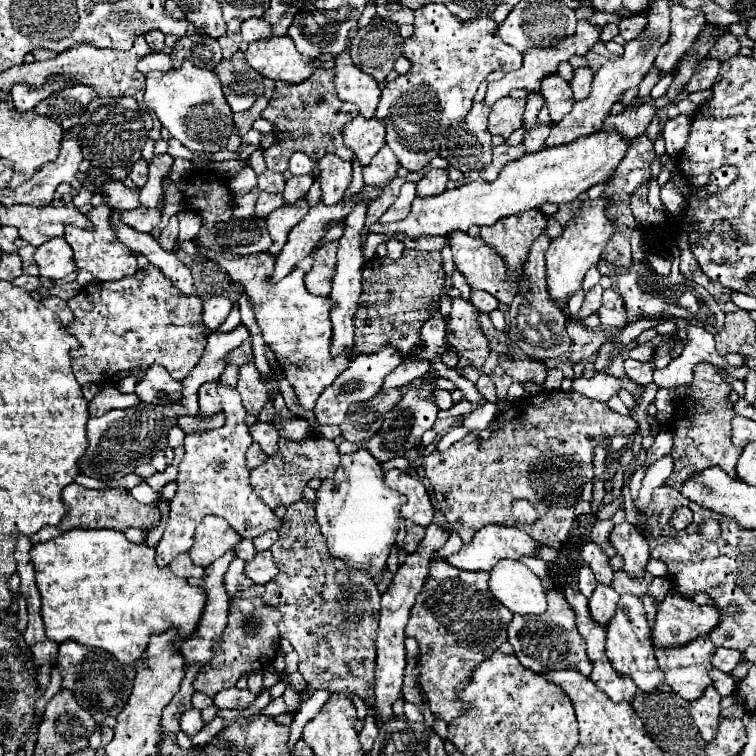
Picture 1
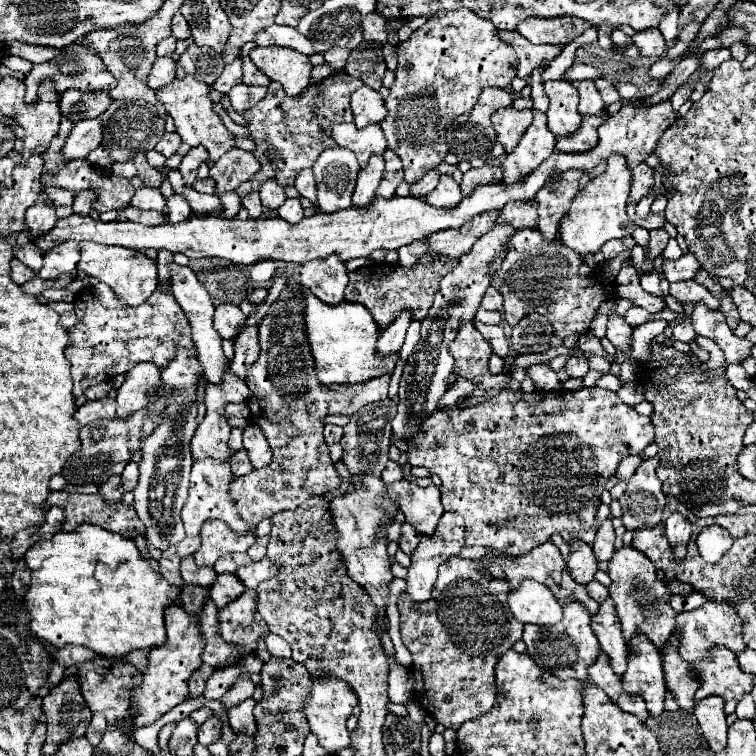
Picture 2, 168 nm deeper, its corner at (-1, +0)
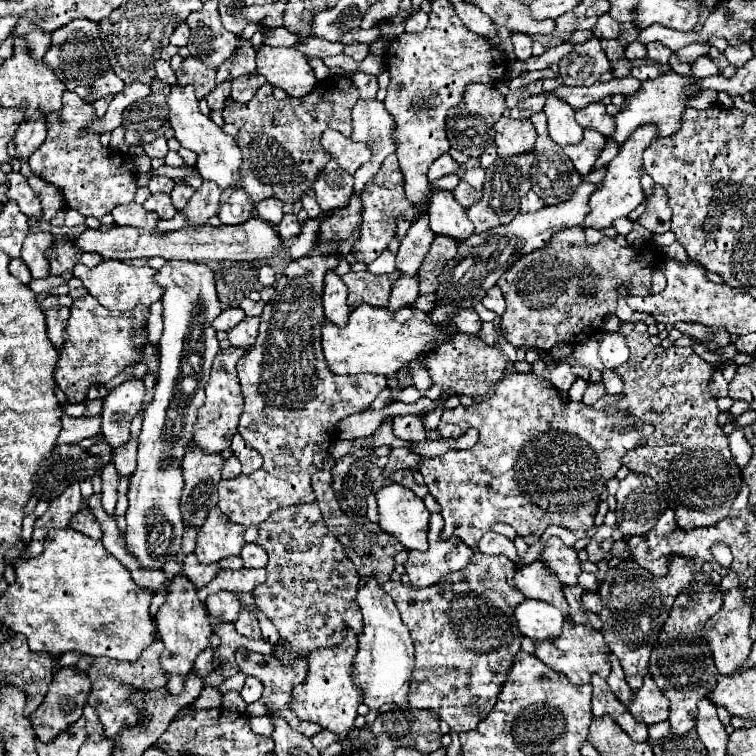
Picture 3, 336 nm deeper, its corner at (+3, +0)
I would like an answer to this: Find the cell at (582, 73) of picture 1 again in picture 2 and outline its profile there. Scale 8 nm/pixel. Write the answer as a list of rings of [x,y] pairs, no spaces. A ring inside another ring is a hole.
[[[581,80],[581,82],[575,82],[573,84],[579,94],[581,94],[581,100],[579,100],[579,114],[599,114],[605,110],[605,104],[601,100],[601,94],[597,92],[593,80]]]

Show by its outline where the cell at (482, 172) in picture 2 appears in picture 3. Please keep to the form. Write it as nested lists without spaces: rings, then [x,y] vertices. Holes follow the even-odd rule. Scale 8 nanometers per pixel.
[[[459,182],[457,184],[457,188],[453,190],[453,196],[455,196],[455,200],[463,206],[463,208],[469,208],[469,206],[473,206],[479,198],[481,198],[481,190],[473,190],[467,182]]]

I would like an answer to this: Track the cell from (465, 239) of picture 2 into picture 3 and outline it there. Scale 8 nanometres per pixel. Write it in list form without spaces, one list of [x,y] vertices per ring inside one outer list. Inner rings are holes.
[[[533,152],[529,154],[519,154],[519,156],[511,156],[511,158],[501,158],[495,160],[487,170],[487,180],[485,180],[485,188],[483,188],[483,196],[477,204],[473,204],[467,210],[469,220],[475,224],[475,232],[485,232],[491,230],[495,226],[507,224],[511,222],[517,214],[519,214],[519,204],[521,198],[531,190],[531,180],[529,180],[529,168],[533,164]]]

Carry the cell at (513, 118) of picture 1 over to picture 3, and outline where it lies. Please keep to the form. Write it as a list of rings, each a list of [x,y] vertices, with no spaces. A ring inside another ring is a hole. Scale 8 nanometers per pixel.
[[[501,116],[495,124],[495,144],[501,158],[533,152],[535,144],[535,128],[531,120],[513,120],[507,116]]]

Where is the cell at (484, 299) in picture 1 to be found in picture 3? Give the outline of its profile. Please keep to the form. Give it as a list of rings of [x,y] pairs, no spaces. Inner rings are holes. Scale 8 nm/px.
[[[493,286],[493,288],[485,294],[485,298],[483,298],[481,302],[483,302],[485,308],[493,310],[497,316],[501,316],[501,314],[505,312],[505,298],[503,298],[503,292],[501,292],[497,286]]]

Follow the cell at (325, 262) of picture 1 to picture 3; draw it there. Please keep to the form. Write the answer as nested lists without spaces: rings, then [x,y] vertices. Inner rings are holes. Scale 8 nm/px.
[[[331,270],[325,276],[325,294],[323,294],[323,308],[325,308],[325,318],[333,324],[339,324],[341,328],[349,320],[349,304],[347,304],[347,288],[343,280]]]

